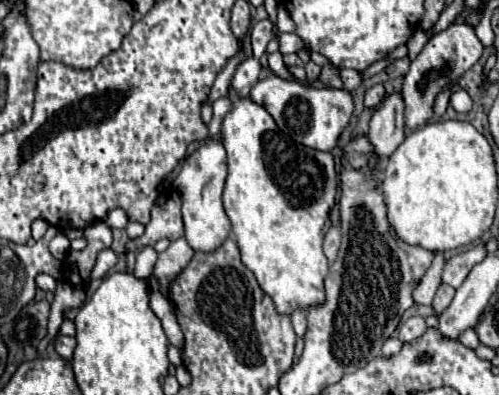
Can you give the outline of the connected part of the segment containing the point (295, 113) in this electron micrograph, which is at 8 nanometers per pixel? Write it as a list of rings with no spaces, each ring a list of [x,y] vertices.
[[[268,77],[258,81],[252,91],[250,99],[262,105],[276,121],[282,133],[290,135],[296,143],[302,143],[316,151],[330,151],[336,147],[336,141],[342,129],[348,125],[352,117],[352,97],[346,89],[332,89],[320,85],[300,85],[296,81],[284,81],[280,77]]]

